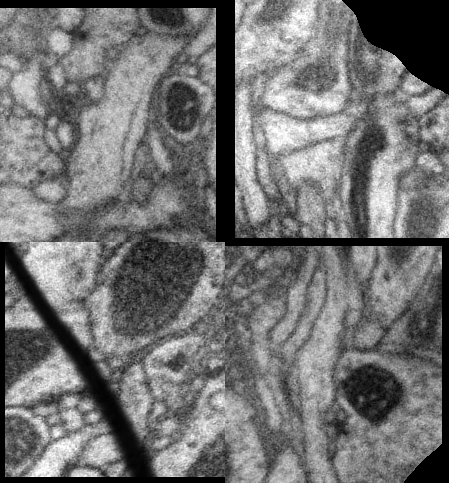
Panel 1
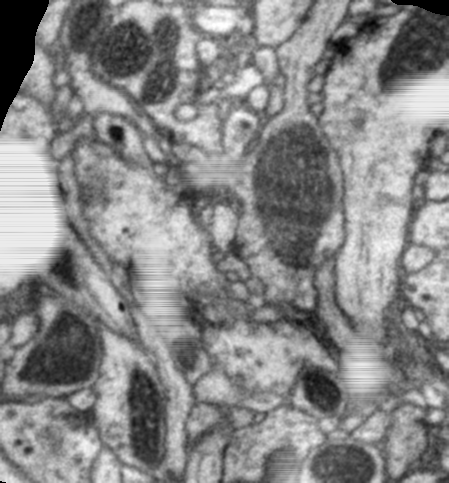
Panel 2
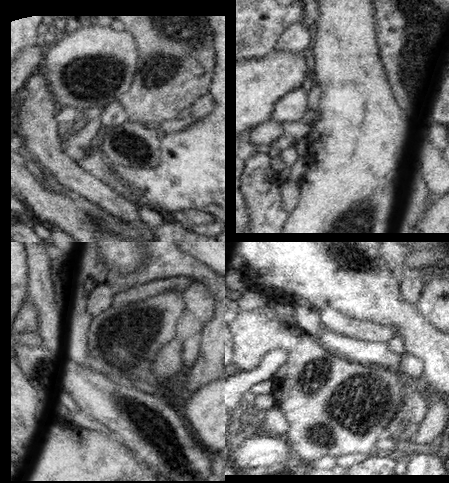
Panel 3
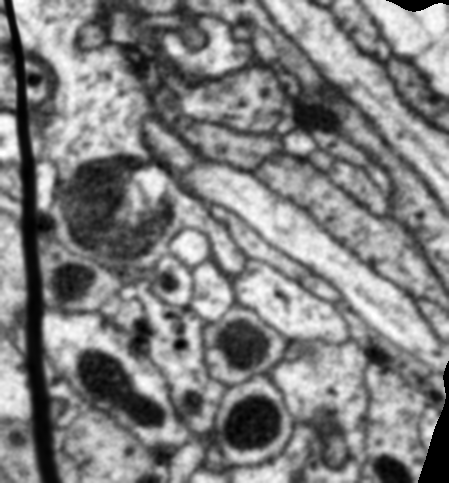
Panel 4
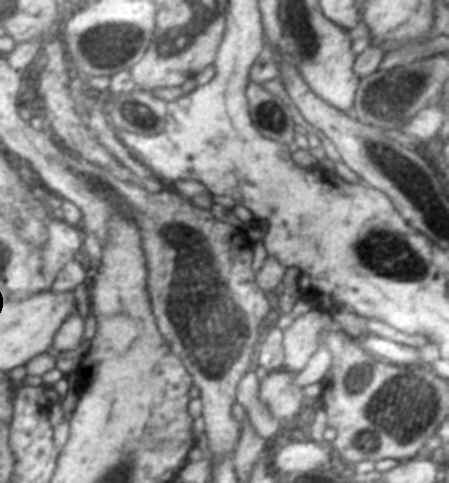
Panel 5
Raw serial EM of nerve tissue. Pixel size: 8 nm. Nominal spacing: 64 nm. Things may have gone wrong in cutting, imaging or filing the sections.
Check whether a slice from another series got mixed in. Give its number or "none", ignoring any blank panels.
4

